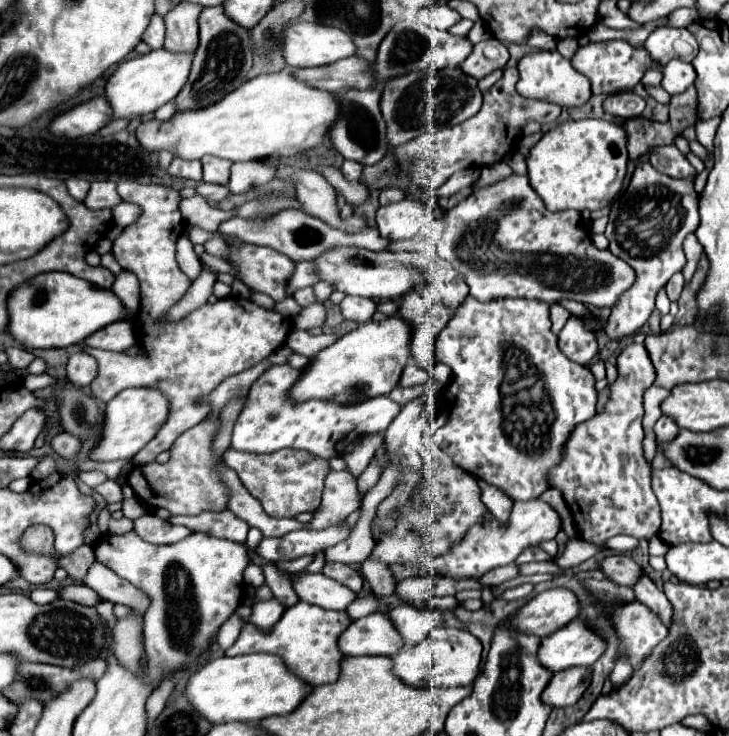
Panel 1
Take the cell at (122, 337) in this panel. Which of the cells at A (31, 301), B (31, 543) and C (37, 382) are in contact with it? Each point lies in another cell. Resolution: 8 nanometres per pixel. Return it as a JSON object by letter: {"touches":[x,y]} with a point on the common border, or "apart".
{"A":{"touches":[102,327]},"B":"apart","C":"apart"}

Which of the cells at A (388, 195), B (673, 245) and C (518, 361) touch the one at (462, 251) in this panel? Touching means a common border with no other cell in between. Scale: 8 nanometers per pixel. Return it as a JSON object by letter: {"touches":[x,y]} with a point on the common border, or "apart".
{"A":"apart","B":{"touches":[630,266]},"C":{"touches":[509,298]}}

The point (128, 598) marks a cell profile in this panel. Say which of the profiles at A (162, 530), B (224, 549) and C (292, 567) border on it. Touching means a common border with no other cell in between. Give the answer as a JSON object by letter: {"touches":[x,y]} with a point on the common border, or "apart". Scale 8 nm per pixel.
{"A":"apart","B":{"touches":[126,580]},"C":"apart"}

